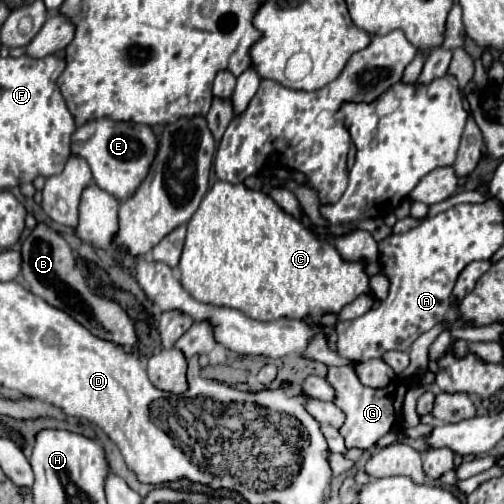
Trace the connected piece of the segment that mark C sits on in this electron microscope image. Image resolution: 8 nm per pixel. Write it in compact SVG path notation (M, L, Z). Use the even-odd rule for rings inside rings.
M221 180L205 194L199 210L189 220L179 262L181 286L195 300L235 308L255 320L277 320L277 316L301 320L307 316L321 318L325 314L339 314L343 306L351 304L361 294L373 294L365 266L365 260L345 262L333 244L317 238L301 222L285 214L265 192L247 190L243 184Z

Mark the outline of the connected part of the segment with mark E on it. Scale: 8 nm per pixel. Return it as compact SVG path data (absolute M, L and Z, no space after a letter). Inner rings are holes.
M109 118L93 120L79 126L71 136L71 154L87 160L93 170L93 180L101 190L109 192L117 200L127 200L141 186L141 180L145 180L149 166L157 156L157 136L151 126L145 124L131 126Z

